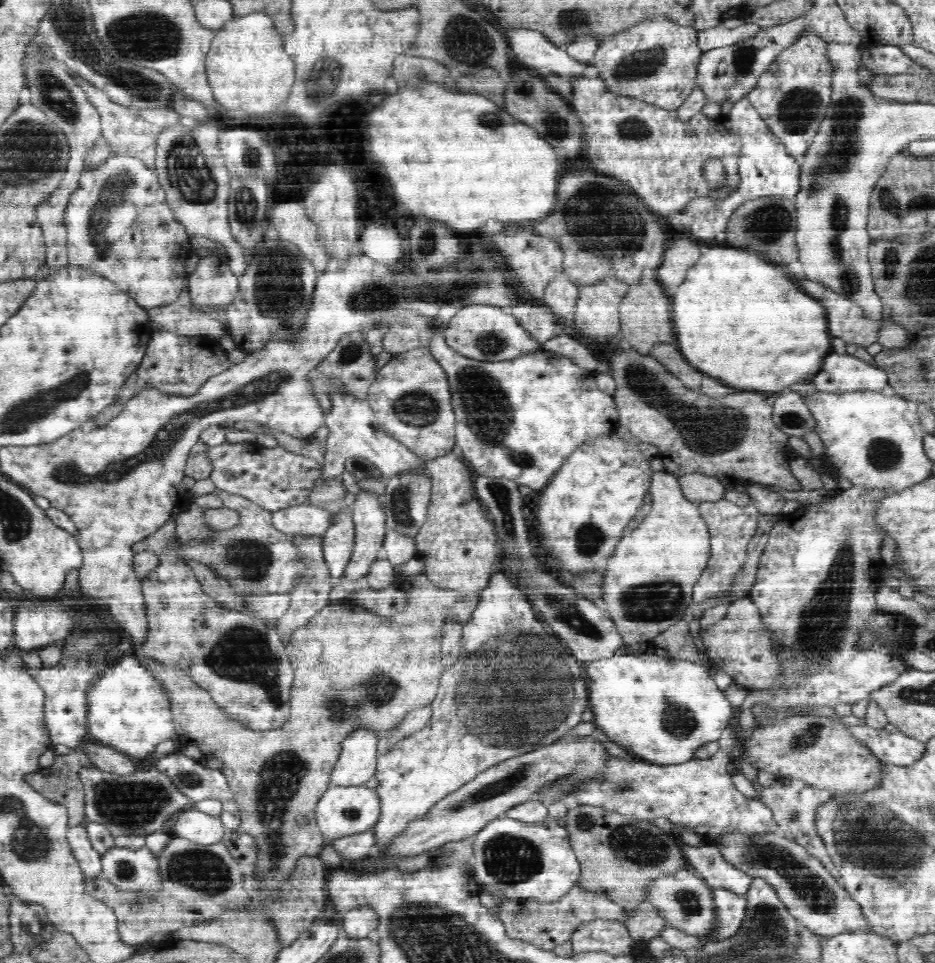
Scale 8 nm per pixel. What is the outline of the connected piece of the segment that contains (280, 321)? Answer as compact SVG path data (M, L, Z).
M265 237L258 243L254 251L249 253L245 269L239 277L239 287L232 302L225 307L226 331L234 340L236 349L242 350L246 354L263 352L272 341L297 342L301 340L301 335L306 331L308 314L312 308L312 300L316 292L316 282L318 282L318 271L314 270L314 265L310 264L306 258L296 256L299 248L292 242L270 240Z

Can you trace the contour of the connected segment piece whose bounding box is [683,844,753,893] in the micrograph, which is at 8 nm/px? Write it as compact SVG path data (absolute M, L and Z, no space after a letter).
M683 844L689 867L695 869L714 888L728 887L736 893L746 893L753 877L736 867L722 849L714 845L694 848Z

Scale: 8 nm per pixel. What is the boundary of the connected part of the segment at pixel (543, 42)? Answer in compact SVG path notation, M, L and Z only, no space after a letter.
M510 30L509 48L518 60L534 68L550 68L562 76L573 79L586 76L593 63L572 56L566 47L556 45L546 35L536 30Z

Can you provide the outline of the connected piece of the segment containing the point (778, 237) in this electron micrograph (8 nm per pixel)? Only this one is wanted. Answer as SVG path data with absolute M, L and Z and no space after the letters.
M758 197L736 209L728 224L728 244L744 246L752 250L764 250L774 262L788 264L798 260L796 250L795 230L797 210L795 199L790 197Z

